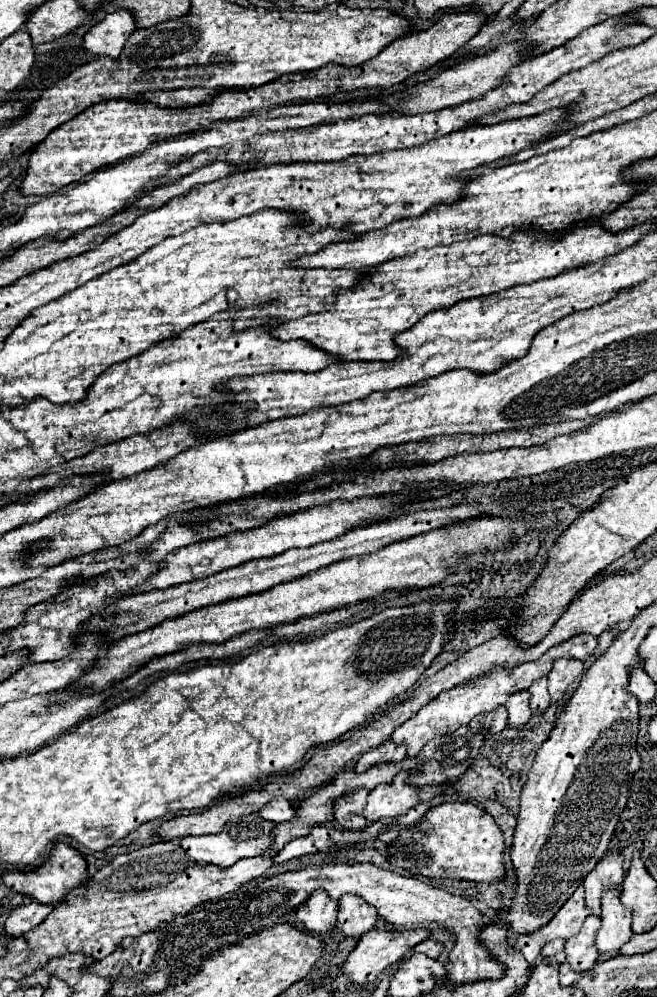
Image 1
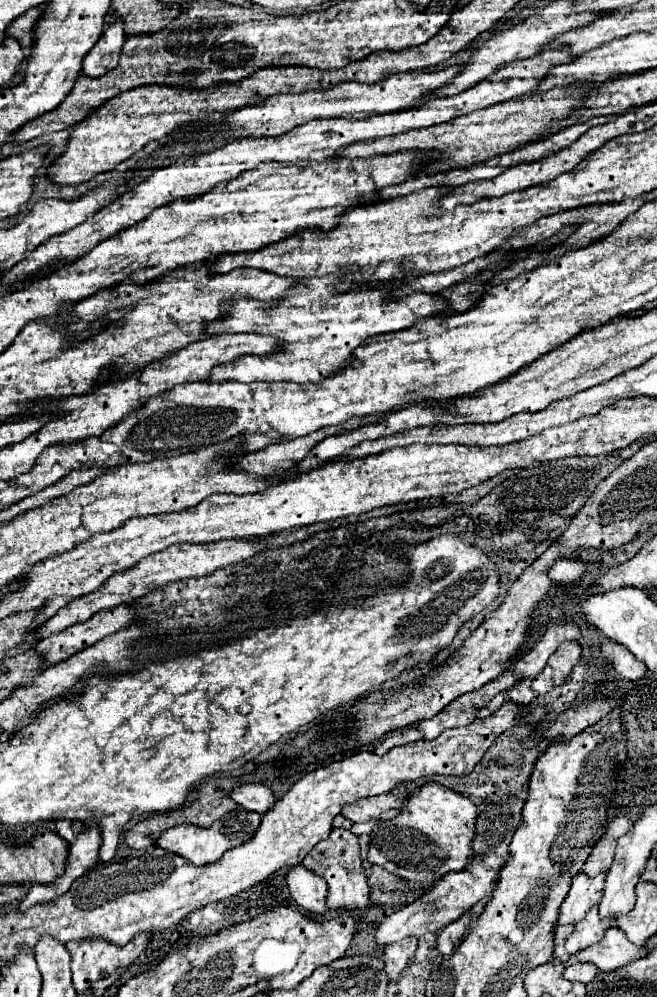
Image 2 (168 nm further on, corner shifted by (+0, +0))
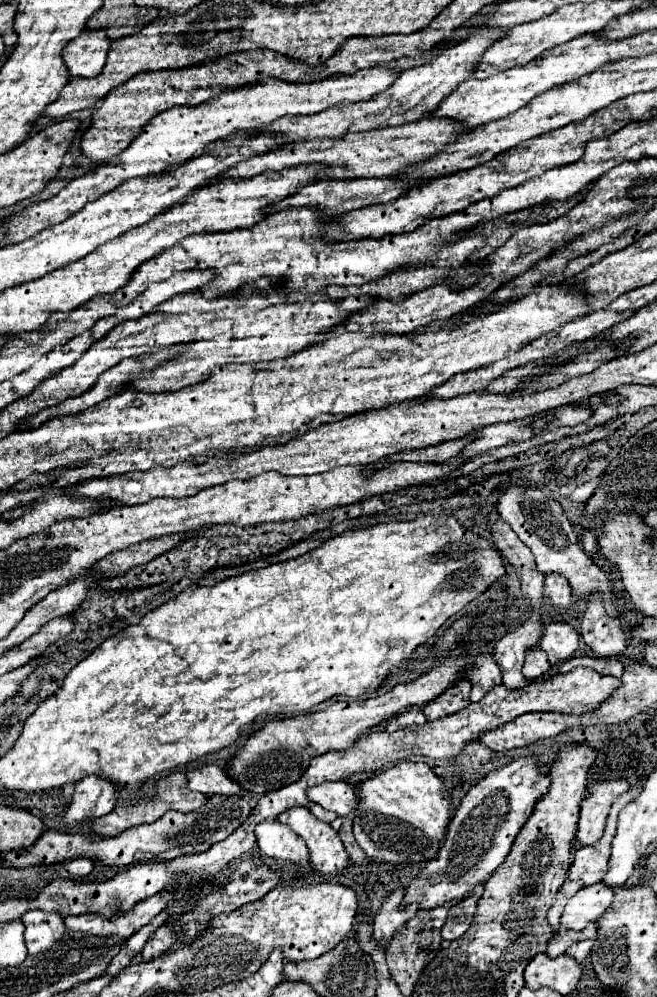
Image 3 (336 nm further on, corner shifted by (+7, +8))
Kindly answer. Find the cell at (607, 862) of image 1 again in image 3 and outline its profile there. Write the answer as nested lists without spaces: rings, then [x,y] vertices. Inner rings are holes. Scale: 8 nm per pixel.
[[[625,778],[599,780],[589,788],[587,796],[581,802],[581,814],[579,814],[577,840],[581,842],[581,846],[595,844],[603,836],[605,820],[613,800],[627,790],[629,790],[629,782]]]

